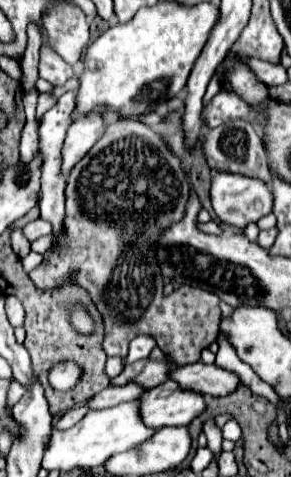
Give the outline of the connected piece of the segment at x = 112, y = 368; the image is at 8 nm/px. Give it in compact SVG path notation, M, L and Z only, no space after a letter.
M109 357L109 359L107 359L105 373L107 373L111 379L117 377L117 375L121 373L121 369L123 369L123 359L121 359L121 357Z

